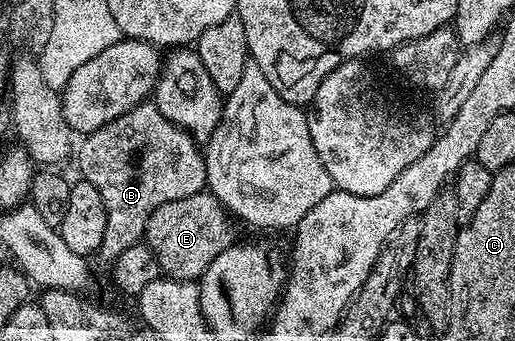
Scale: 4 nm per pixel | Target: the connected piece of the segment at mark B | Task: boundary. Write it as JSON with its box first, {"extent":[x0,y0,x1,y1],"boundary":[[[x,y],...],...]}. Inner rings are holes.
{"extent":[76,103,207,258],"boundary":[[[143,103],[132,107],[132,111],[128,111],[124,115],[120,115],[116,119],[112,119],[112,123],[108,123],[104,127],[100,127],[94,133],[87,133],[81,138],[80,144],[76,149],[76,161],[78,157],[78,169],[81,176],[88,182],[92,183],[92,187],[102,190],[102,198],[106,204],[106,234],[102,240],[102,249],[110,252],[111,258],[116,258],[122,254],[128,247],[139,244],[146,236],[146,224],[152,215],[152,211],[156,211],[156,207],[160,207],[169,201],[176,199],[184,199],[188,195],[196,195],[203,192],[207,188],[206,184],[206,159],[203,150],[183,130],[177,125],[172,124],[168,119],[164,119],[164,115],[160,115],[160,111],[152,103]]]}

